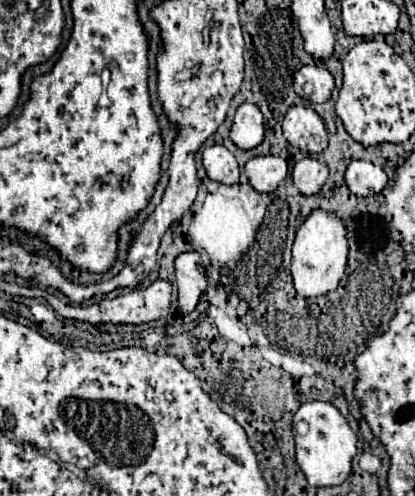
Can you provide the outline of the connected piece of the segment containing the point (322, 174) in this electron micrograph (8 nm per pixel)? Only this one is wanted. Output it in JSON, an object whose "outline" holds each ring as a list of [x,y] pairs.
{"outline":[[[306,157],[294,165],[292,181],[302,195],[316,195],[326,179],[328,167],[314,157]]]}

